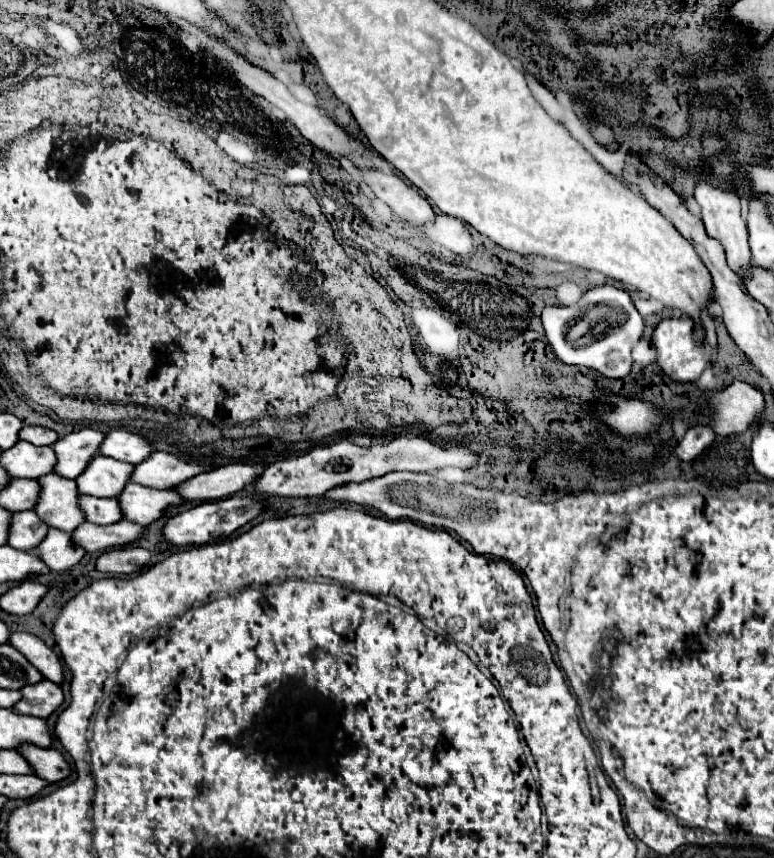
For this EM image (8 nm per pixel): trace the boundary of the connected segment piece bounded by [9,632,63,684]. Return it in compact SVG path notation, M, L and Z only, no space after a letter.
M13 632L9 638L9 644L15 650L19 650L43 674L43 678L47 678L55 684L61 684L61 680L63 680L61 662L57 658L57 654L51 648L47 648L37 636L27 634L27 632Z

